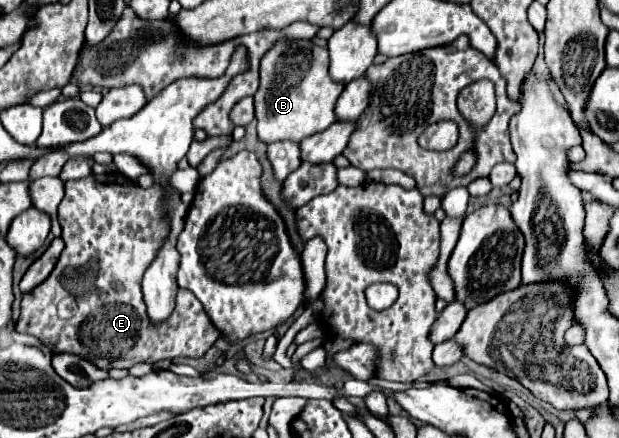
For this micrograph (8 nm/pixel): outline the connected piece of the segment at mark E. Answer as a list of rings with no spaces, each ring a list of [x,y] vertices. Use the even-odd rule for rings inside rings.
[[[118,172],[90,174],[66,182],[66,196],[58,206],[58,222],[66,248],[52,274],[22,296],[22,314],[16,330],[34,334],[54,354],[78,354],[92,364],[98,358],[106,362],[104,368],[130,368],[138,362],[154,364],[176,356],[204,356],[220,338],[220,330],[206,316],[192,292],[178,290],[176,308],[164,322],[154,324],[146,314],[140,280],[156,254],[156,244],[164,238],[156,200],[160,200],[156,184],[144,190]],[[94,266],[98,266],[96,278]],[[66,296],[76,300],[78,312],[62,320],[56,306]]]

